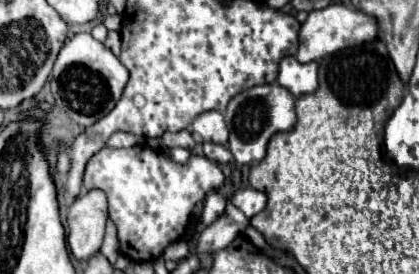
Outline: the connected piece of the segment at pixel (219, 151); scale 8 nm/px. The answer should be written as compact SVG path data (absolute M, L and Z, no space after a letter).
M203 143L203 151L205 157L217 163L231 163L231 151L225 145L217 145L217 143Z

